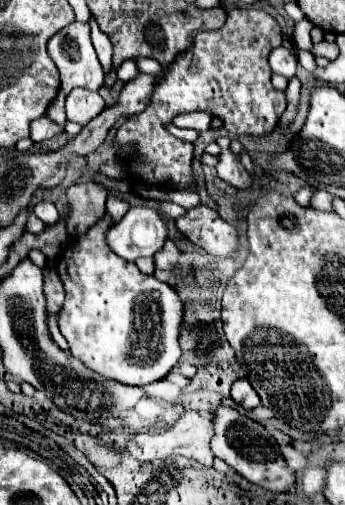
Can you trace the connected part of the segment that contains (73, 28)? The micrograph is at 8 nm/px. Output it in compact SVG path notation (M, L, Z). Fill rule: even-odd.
M73 21L69 27L63 27L61 31L57 31L47 43L49 55L51 55L51 59L55 61L59 73L61 73L61 89L65 93L69 93L75 87L85 87L85 89L97 91L103 85L105 75L103 75L101 63L97 59L97 53L95 53L93 45L91 45L89 31L91 31L91 27L87 23Z

